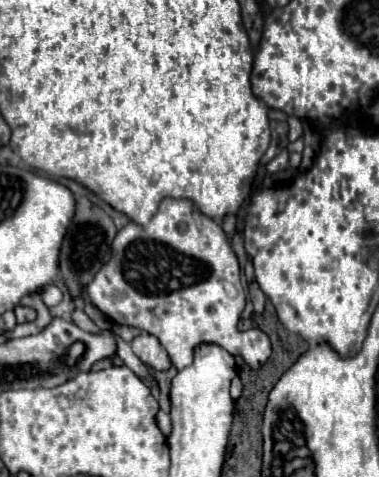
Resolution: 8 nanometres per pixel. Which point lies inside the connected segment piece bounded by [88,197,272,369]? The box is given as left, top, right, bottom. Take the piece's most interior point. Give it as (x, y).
(178, 278)

